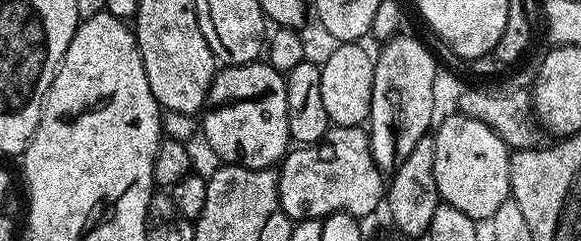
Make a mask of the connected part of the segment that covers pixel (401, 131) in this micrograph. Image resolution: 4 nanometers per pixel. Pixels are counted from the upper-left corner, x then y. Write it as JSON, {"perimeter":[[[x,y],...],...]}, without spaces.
{"perimeter":[[[398,33],[383,44],[374,59],[374,89],[368,140],[372,156],[382,173],[391,173],[406,161],[414,145],[429,134],[433,108],[433,84],[438,70],[436,59],[416,39]]]}

